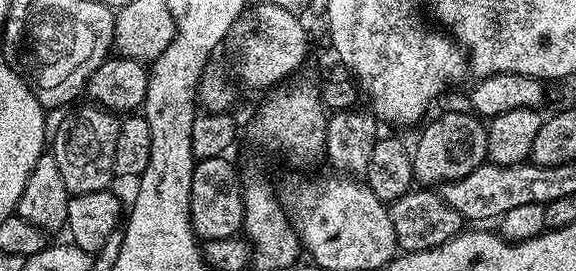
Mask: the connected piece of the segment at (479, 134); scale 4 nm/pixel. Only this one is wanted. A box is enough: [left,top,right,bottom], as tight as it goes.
[410,113,488,188]

